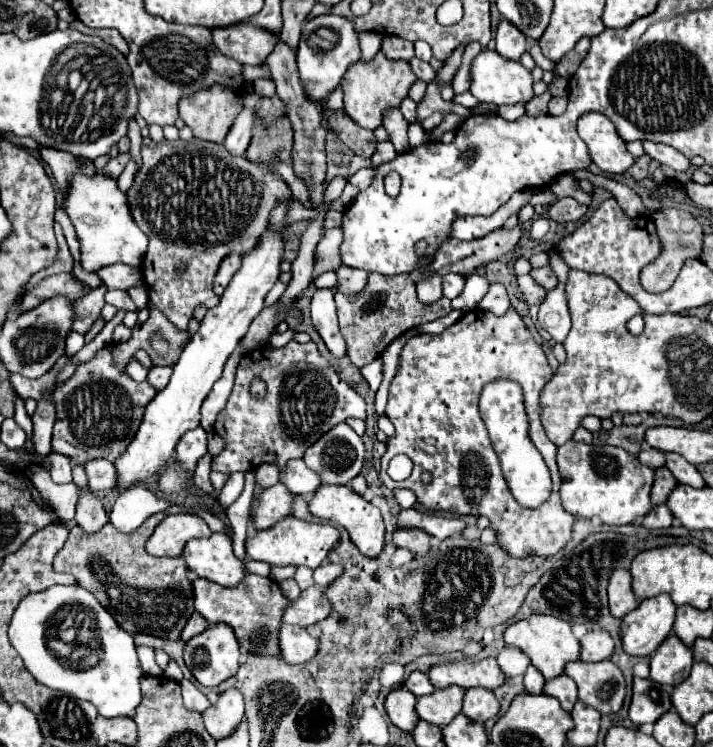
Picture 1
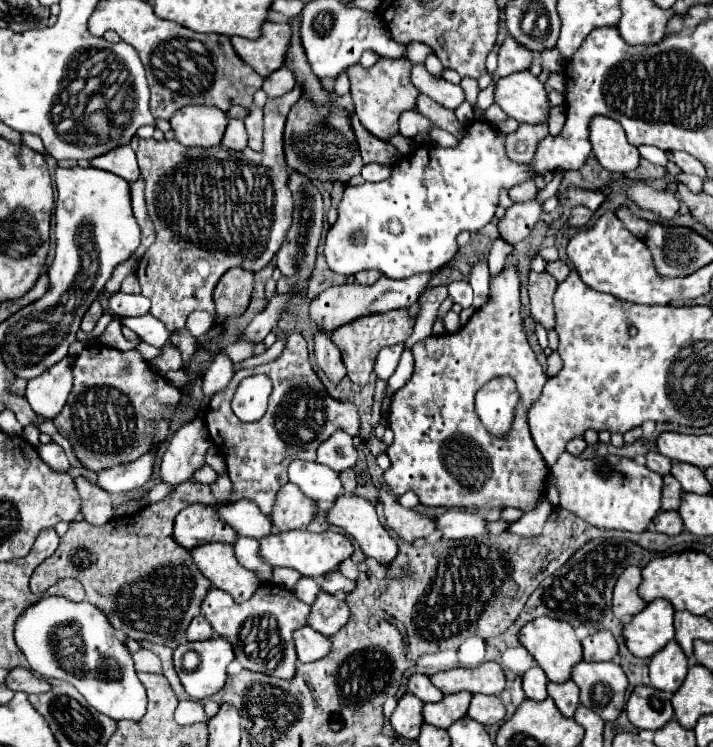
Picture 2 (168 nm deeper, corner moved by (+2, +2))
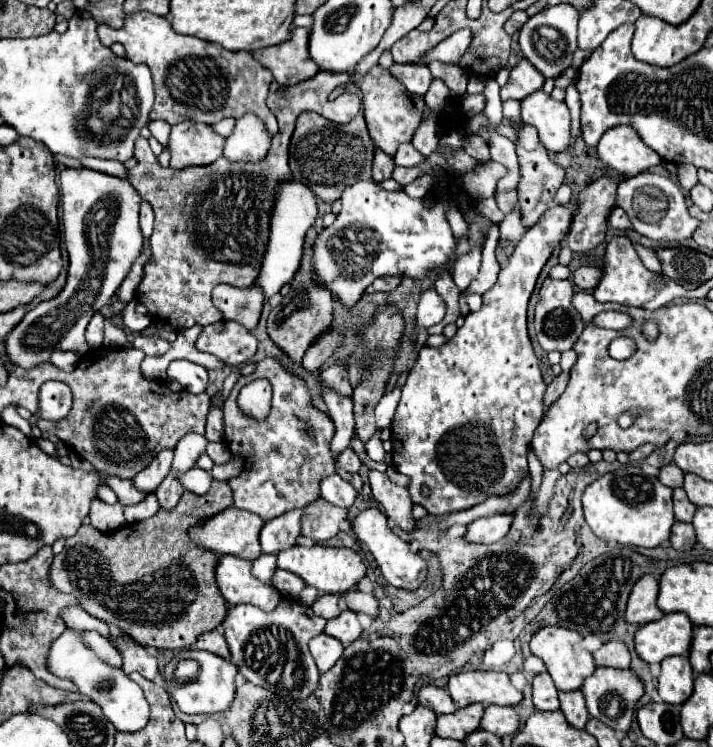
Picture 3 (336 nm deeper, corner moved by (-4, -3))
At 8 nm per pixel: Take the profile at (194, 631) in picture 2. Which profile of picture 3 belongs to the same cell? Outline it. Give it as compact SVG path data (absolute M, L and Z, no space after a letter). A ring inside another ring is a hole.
M213 629L213 631L203 633L197 639L195 647L197 649L203 649L203 651L209 651L209 653L215 653L215 655L219 655L223 659L229 659L229 655L231 655L229 653L229 647L227 647L227 641L225 641L225 637L221 633L221 629Z

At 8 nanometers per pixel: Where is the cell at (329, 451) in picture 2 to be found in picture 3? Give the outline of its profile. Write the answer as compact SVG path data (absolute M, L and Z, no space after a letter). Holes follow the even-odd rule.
M345 449L345 451L339 455L337 465L343 467L345 471L349 471L349 473L357 473L359 467L361 467L361 461L357 459L357 455L355 455L351 449Z

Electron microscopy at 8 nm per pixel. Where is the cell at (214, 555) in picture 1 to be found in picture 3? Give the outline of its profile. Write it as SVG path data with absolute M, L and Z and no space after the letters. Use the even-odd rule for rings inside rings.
M223 555L219 559L217 583L229 605L249 603L263 611L271 611L281 601L281 593L277 589L253 577L251 561L235 555Z

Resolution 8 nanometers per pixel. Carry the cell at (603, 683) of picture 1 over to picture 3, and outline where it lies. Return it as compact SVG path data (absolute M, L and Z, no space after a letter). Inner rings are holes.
M597 667L595 673L591 677L585 679L583 687L581 687L585 699L587 699L587 711L593 719L603 721L605 725L609 725L615 731L629 731L633 715L635 715L635 705L637 701L643 697L643 683L639 681L639 677L635 673L631 673L631 669L627 671L619 671L619 669L607 669L607 667Z

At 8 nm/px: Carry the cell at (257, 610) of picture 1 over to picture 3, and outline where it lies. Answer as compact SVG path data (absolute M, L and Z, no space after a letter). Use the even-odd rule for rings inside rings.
M285 597L277 609L265 613L255 605L235 605L227 611L223 621L225 639L229 643L231 661L239 673L253 685L271 689L277 695L293 699L307 699L319 685L319 669L311 657L307 643L315 635L321 635L327 621L317 617L311 607Z

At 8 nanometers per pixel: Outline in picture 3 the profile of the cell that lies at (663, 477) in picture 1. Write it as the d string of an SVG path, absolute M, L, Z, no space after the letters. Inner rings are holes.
M675 489L673 491L673 503L675 503L675 517L677 517L677 521L691 523L697 507L691 505L691 501L687 499L687 493L683 489Z

